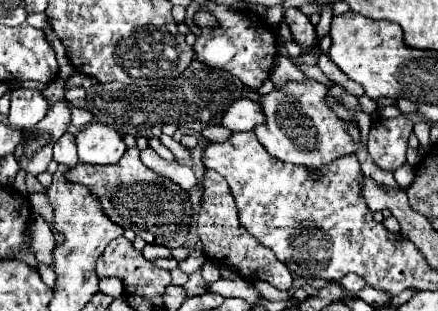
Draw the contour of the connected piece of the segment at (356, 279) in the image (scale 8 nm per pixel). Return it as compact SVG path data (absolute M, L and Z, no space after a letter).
M347 273L339 283L341 283L347 291L351 291L351 293L357 293L357 291L361 291L361 289L365 287L365 281L363 281L359 275L355 275L355 273Z

